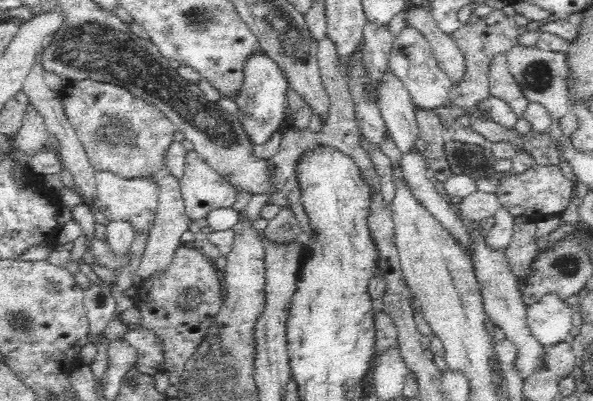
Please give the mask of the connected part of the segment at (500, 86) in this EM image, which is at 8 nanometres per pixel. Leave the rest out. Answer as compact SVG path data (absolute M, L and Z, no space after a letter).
M497 53L492 57L488 70L489 94L508 102L516 111L518 117L522 117L528 100L520 92L518 84L507 68L507 57L505 53Z

